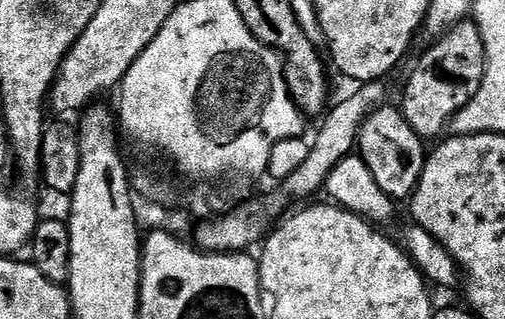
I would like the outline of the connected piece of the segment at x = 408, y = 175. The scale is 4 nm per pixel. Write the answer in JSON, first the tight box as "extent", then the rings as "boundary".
{"extent":[357,106,428,201],"boundary":[[[391,106],[380,107],[363,122],[363,128],[359,130],[357,154],[365,161],[365,165],[369,165],[373,181],[377,181],[377,185],[381,185],[381,189],[385,189],[391,199],[402,201],[417,189],[428,152],[423,151],[424,140],[419,138],[413,125],[405,121],[402,110],[398,106]]]}

